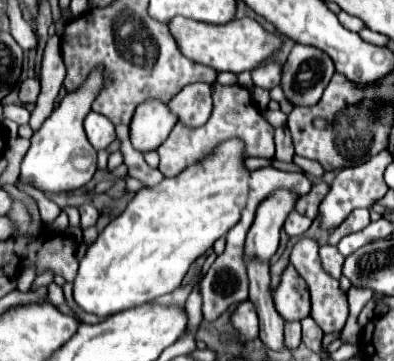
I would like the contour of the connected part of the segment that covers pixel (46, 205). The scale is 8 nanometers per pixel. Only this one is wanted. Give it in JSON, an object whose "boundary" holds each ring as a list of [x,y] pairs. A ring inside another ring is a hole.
{"boundary":[[[19,188],[19,190],[27,192],[29,196],[33,196],[33,198],[37,200],[39,210],[41,210],[41,218],[43,218],[43,222],[45,222],[45,224],[51,224],[51,222],[61,214],[61,208],[59,208],[55,202],[51,202],[49,198],[45,198],[45,194],[35,192],[33,188]]]}

